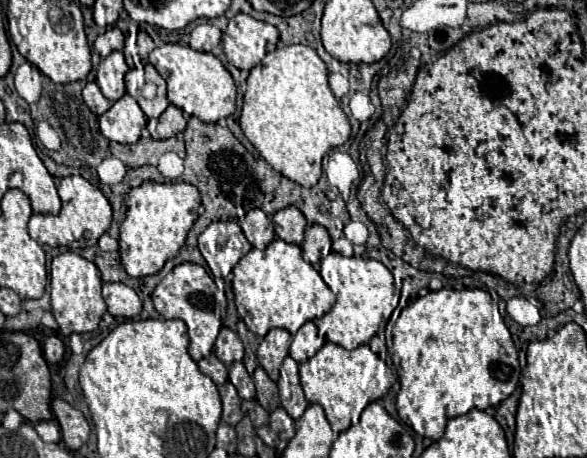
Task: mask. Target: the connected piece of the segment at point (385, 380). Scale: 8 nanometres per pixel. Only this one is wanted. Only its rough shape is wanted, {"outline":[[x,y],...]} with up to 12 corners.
{"outline":[[325,343],[303,361],[307,401],[337,433],[397,375],[367,345]]}

